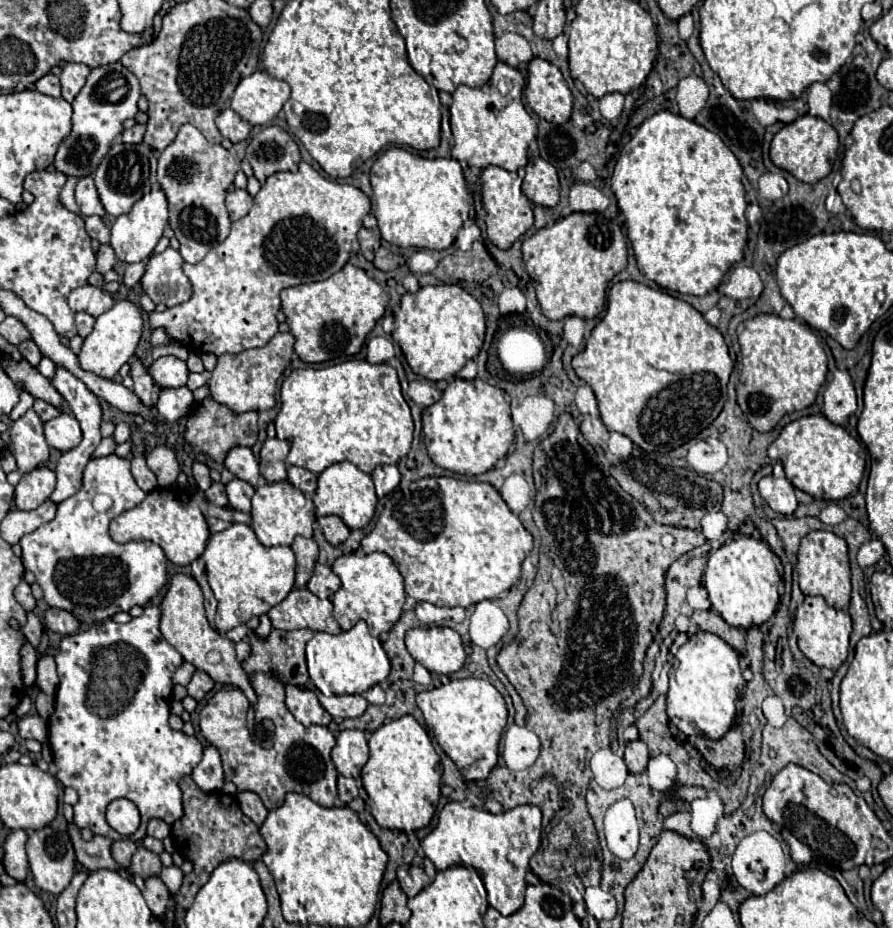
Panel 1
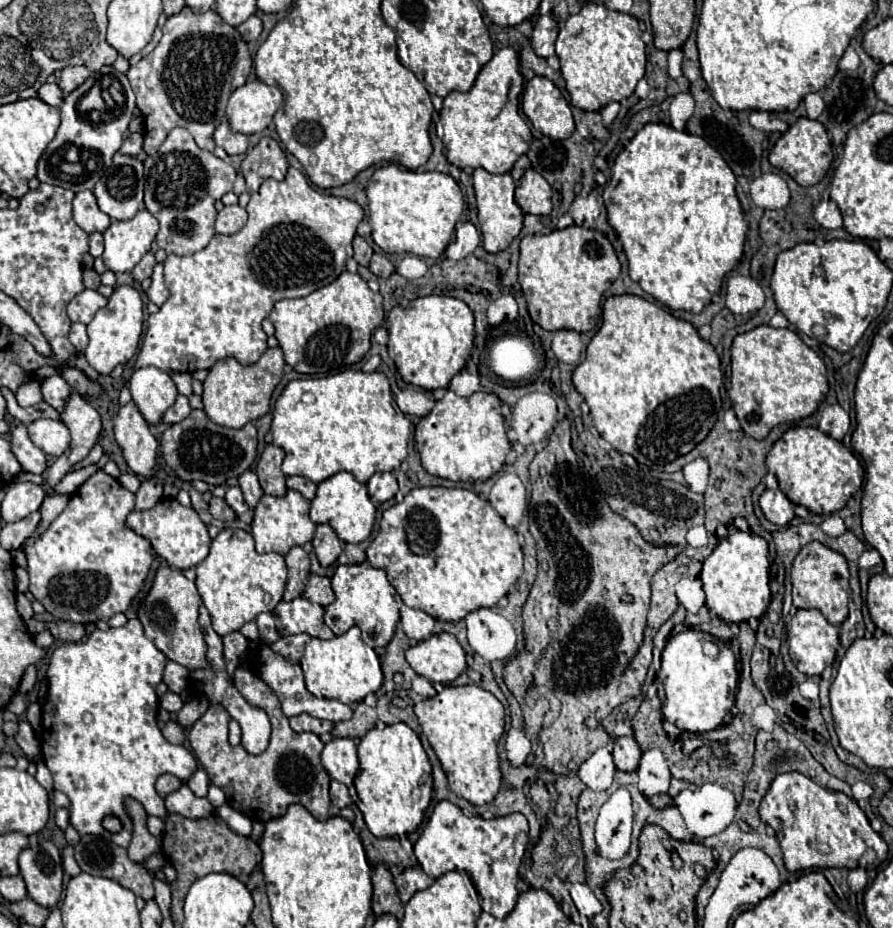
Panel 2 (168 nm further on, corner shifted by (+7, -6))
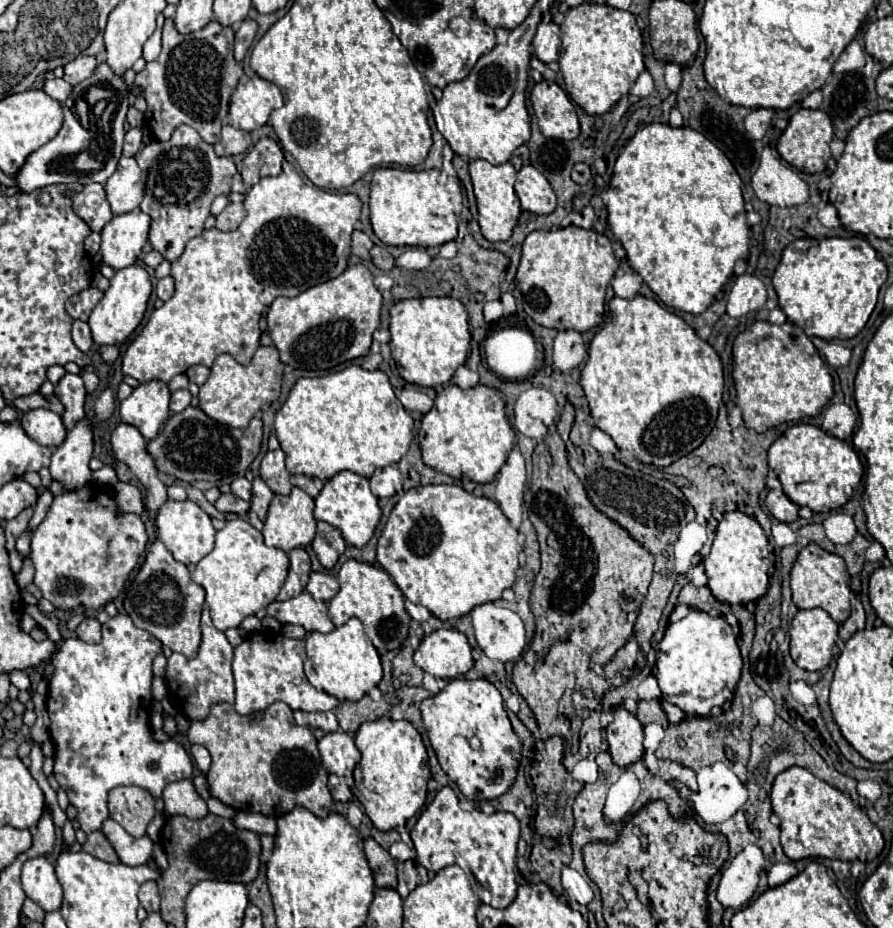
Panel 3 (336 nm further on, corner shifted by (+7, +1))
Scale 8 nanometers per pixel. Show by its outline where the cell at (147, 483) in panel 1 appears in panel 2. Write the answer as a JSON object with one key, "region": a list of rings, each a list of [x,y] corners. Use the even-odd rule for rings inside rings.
{"region":[[[133,472],[121,474],[121,476],[119,476],[119,482],[121,482],[127,490],[131,490],[131,492],[137,492],[137,490],[139,490],[139,486],[141,486],[139,476],[137,476],[137,474],[133,474]]]}

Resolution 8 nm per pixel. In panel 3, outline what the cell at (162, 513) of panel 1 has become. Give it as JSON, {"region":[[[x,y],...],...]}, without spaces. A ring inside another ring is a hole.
{"region":[[[167,501],[157,515],[157,529],[159,539],[171,551],[171,555],[185,565],[199,563],[207,553],[213,551],[215,527],[211,525],[211,517],[205,515],[205,511],[201,511],[201,507],[197,507],[193,501]]]}

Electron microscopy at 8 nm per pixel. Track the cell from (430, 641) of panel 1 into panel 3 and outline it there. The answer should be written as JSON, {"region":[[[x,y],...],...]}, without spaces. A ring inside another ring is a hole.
{"region":[[[439,629],[421,641],[415,663],[437,679],[455,679],[473,667],[471,645],[461,631]]]}

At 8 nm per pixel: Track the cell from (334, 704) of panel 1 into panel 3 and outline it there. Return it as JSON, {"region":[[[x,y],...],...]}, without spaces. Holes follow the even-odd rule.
{"region":[[[259,631],[259,633],[253,633],[251,637],[247,637],[243,643],[239,643],[239,645],[235,647],[235,659],[233,659],[235,711],[237,711],[239,715],[249,715],[249,713],[255,713],[255,711],[263,711],[265,707],[269,707],[269,705],[275,703],[275,701],[285,701],[293,711],[295,711],[295,709],[299,709],[299,711],[331,711],[331,709],[335,709],[335,707],[339,705],[339,701],[337,701],[333,695],[329,695],[329,693],[317,691],[317,689],[307,681],[307,677],[305,677],[305,673],[303,673],[303,657],[301,657],[301,653],[305,653],[305,639],[289,639],[289,637],[285,637],[285,635],[281,635],[281,633],[275,633],[275,631]]]}

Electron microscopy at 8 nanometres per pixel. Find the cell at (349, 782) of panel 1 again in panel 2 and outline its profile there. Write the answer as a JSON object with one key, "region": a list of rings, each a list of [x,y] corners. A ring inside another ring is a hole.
{"region":[[[331,780],[329,793],[332,804],[340,809],[352,804],[352,800],[348,792],[348,787],[336,780]]]}

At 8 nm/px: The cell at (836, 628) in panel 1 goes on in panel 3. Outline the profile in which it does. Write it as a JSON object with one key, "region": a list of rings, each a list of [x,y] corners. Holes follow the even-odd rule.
{"region":[[[823,609],[799,611],[789,626],[789,651],[797,667],[821,671],[833,659],[839,625]]]}

